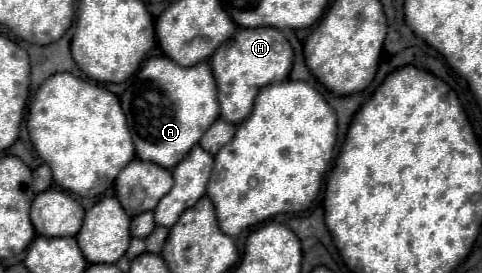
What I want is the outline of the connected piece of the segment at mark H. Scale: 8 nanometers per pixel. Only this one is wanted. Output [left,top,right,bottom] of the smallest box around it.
[210,28,294,124]

